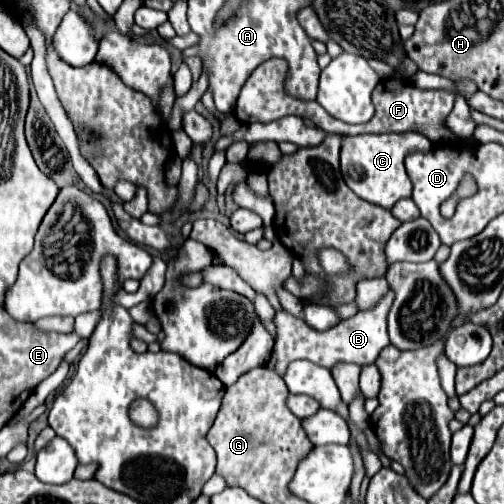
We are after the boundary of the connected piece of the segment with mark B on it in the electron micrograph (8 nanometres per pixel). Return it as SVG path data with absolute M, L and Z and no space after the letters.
M390 290L374 304L374 308L358 312L356 316L342 320L340 324L336 324L334 328L324 330L324 332L312 330L300 318L292 316L286 310L280 310L274 320L276 322L276 346L274 346L276 364L274 364L274 370L280 376L284 376L284 370L294 360L310 360L310 362L324 366L328 370L332 370L340 362L363 366L373 364L376 361L376 356L380 354L380 350L390 344L388 332L386 332L386 314L389 313L392 298L394 298L394 291Z

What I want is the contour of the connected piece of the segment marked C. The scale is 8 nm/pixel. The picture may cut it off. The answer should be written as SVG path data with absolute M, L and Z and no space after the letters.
M404 132L404 134L358 134L358 136L344 136L342 150L340 150L340 166L342 178L348 188L382 208L394 206L394 202L402 198L410 198L412 194L412 180L404 168L404 156L418 148L418 142L430 142L426 136L418 132Z

